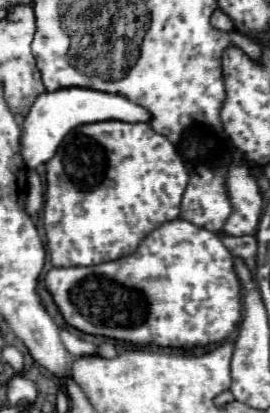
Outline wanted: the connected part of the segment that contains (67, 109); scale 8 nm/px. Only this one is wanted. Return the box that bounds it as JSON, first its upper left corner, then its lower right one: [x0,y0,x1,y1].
[21,87,149,169]

